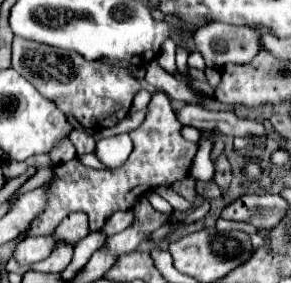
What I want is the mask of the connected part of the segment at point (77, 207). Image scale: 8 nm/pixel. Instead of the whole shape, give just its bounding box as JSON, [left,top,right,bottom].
[17,91,197,241]

